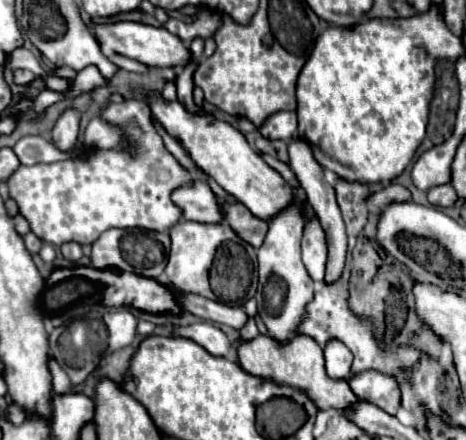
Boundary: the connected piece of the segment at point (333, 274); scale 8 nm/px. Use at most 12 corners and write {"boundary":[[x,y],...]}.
{"boundary":[[307,142],[289,144],[291,170],[317,214],[329,260],[325,282],[341,278],[347,234],[335,190]]}

